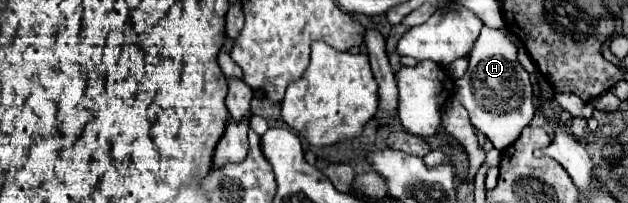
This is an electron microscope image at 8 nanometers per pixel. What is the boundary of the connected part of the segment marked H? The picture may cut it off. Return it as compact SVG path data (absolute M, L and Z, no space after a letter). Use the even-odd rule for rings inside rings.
M484 26L468 60L470 60L468 72L464 74L464 78L456 80L456 86L458 86L456 100L468 110L474 128L486 134L488 140L494 144L494 148L504 150L520 136L520 132L530 124L534 116L534 88L532 88L530 74L516 60L516 46L506 30L494 30L494 28Z

